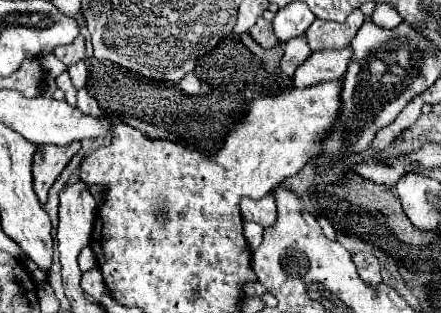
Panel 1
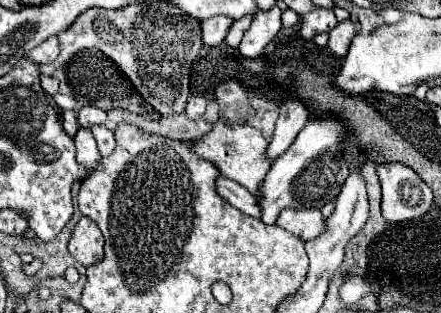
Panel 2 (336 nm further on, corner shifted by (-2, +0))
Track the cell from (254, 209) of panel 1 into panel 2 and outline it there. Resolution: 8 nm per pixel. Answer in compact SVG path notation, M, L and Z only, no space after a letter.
M283 209L277 217L277 225L301 241L315 239L323 231L323 215L319 209Z

